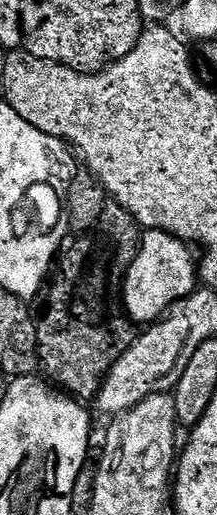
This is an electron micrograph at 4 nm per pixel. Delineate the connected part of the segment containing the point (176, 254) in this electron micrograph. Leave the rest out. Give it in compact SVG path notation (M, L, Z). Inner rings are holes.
M149 230L140 237L139 243L137 245L137 252L133 256L133 261L129 267L129 272L125 276L125 283L121 290L121 300L123 301L123 311L130 320L133 321L134 325L137 326L148 326L164 317L165 313L168 312L169 308L173 304L177 304L179 301L184 300L185 297L192 294L193 291L198 287L199 284L199 268L195 263L195 256L193 260L194 249L190 245L186 244L184 240L181 240L177 236L172 236L169 232L159 232L156 230Z

